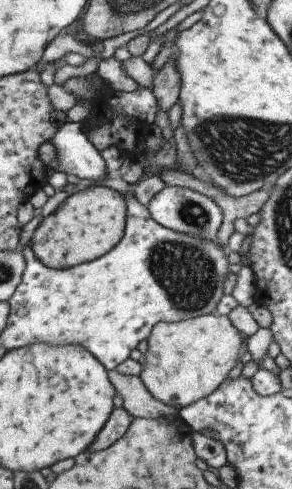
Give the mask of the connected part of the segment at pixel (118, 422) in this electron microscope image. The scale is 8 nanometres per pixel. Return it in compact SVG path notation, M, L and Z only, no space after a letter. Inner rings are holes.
M112 407L106 423L100 427L100 431L96 433L94 441L88 445L86 451L96 453L96 451L106 449L112 443L116 443L126 433L126 429L132 421L134 421L134 417L128 415L122 407Z

